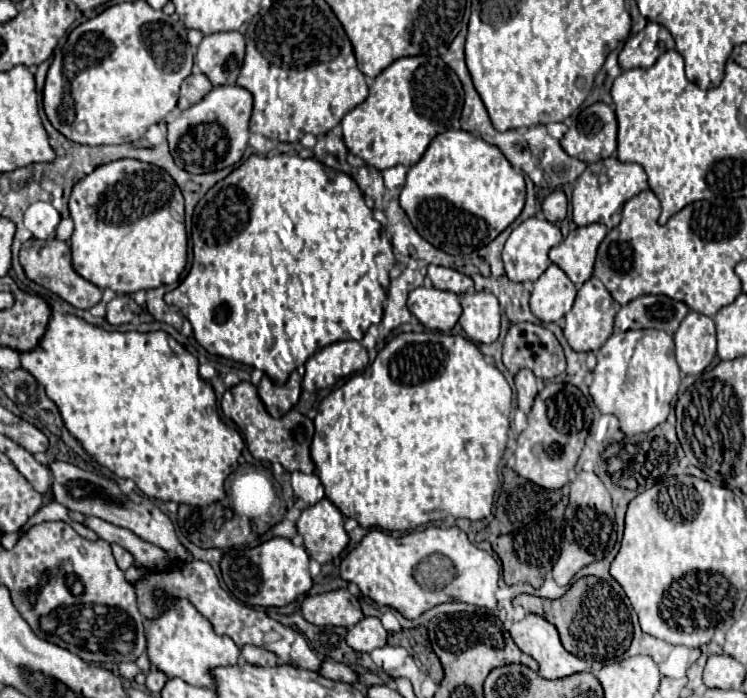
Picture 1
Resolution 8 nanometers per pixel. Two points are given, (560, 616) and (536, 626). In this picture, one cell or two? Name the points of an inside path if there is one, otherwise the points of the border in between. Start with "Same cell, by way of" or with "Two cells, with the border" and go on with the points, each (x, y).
Two cells, with the border (533, 614), (542, 616), (557, 627), (561, 644), (563, 644), (563, 648), (567, 652), (591, 663)

